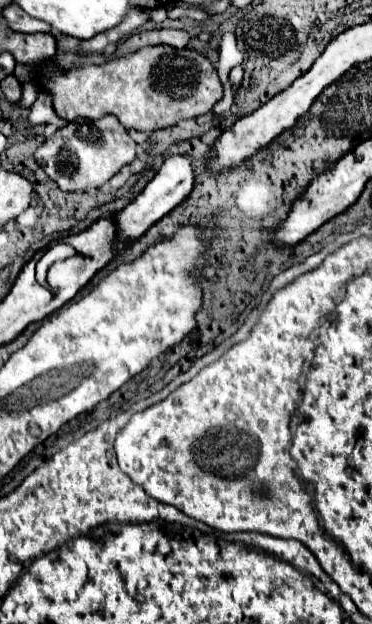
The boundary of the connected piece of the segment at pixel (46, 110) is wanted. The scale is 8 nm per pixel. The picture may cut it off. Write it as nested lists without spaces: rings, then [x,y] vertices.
[[[40,90],[36,102],[34,102],[32,108],[30,108],[28,120],[30,120],[32,126],[36,126],[36,124],[56,124],[58,128],[62,128],[64,124],[68,124],[66,120],[58,118],[58,114],[54,112],[52,96],[50,96],[46,90]]]

